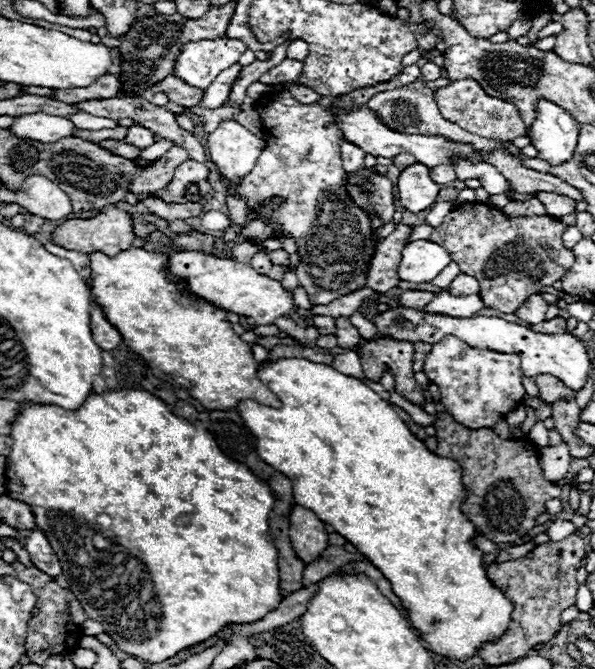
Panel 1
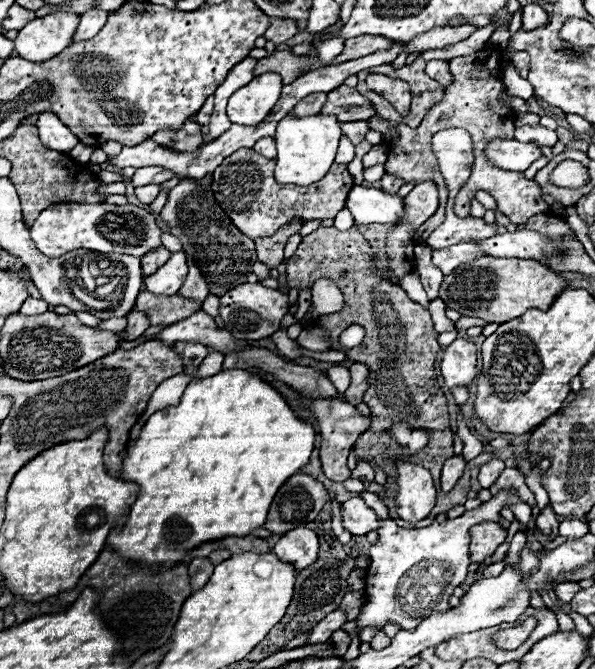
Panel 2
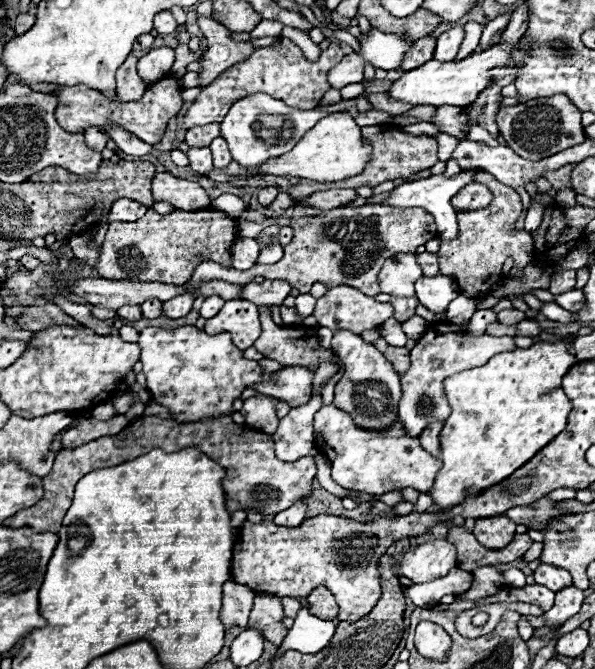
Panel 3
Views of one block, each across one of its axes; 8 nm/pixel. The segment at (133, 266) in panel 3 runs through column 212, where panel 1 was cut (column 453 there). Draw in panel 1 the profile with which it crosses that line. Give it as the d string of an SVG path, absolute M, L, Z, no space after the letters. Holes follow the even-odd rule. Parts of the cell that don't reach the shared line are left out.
M472 202L472 204L456 206L444 218L444 222L438 228L434 228L428 240L436 240L438 244L442 244L448 250L450 258L460 266L460 272L476 276L476 280L480 280L480 298L488 308L496 308L500 312L512 314L522 306L526 298L530 298L532 294L540 294L544 286L552 286L556 280L564 276L564 272L568 272L574 266L576 262L574 252L562 246L564 230L566 226L562 222L552 220L550 216L510 218L490 204Z

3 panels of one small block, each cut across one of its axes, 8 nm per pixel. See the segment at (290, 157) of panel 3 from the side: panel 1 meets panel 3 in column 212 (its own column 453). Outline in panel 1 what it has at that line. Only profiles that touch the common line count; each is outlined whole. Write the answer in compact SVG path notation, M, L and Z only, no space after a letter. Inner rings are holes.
M436 166L432 168L432 180L436 180L436 184L448 184L456 180L456 172L452 166Z

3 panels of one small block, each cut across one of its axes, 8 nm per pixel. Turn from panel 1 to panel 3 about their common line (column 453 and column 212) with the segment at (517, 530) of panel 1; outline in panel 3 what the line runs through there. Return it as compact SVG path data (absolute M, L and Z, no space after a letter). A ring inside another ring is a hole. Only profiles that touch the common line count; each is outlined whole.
M140 416L132 420L128 428L124 428L116 436L104 436L78 448L62 448L56 454L52 472L46 478L42 478L42 500L30 508L20 510L16 516L4 520L2 524L12 528L30 526L34 528L34 532L58 532L62 528L62 518L70 508L74 486L84 474L96 468L108 468L134 460L142 454L148 454L152 448L162 448L164 452L196 448L214 462L218 462L226 470L226 478L222 484L228 512L234 512L236 508L256 510L264 516L282 512L284 508L296 504L296 500L308 498L308 494L312 492L312 480L316 476L316 464L312 456L306 456L298 462L282 462L276 458L272 438L268 434L238 426L230 416L204 418L198 422L174 422L156 416Z

